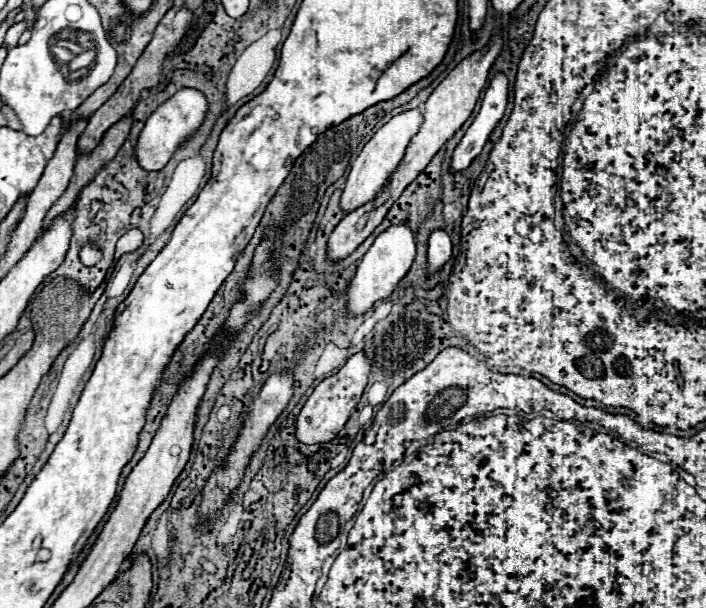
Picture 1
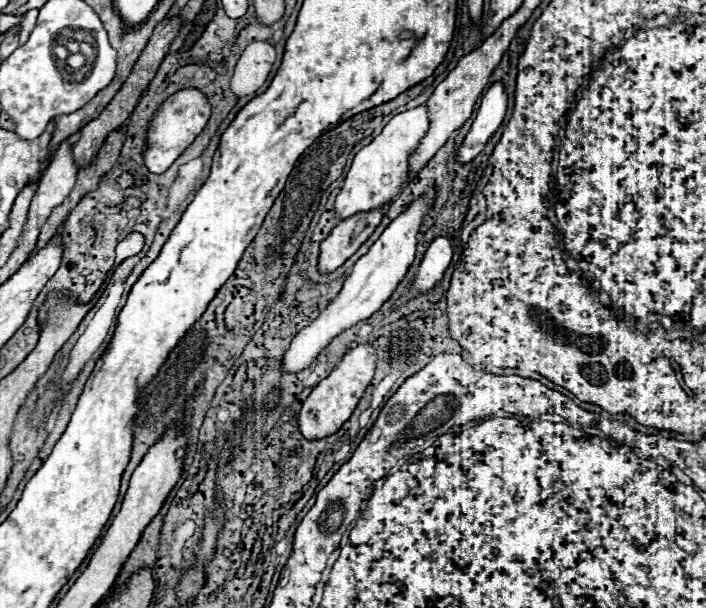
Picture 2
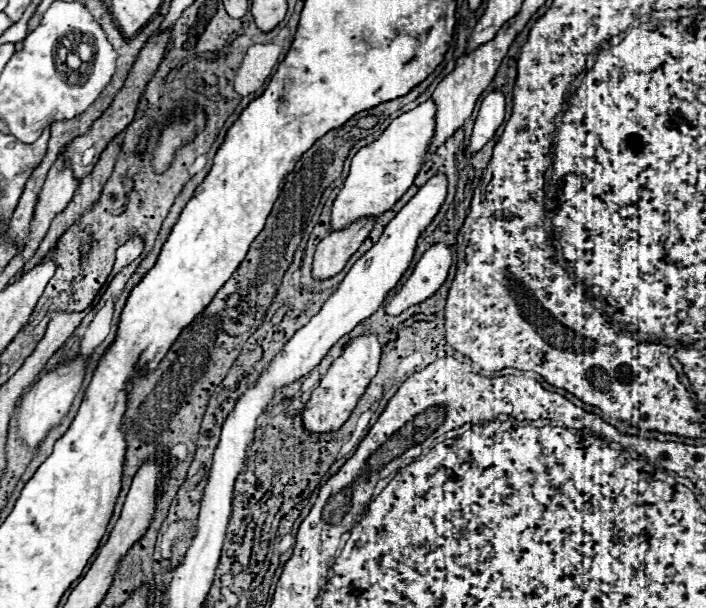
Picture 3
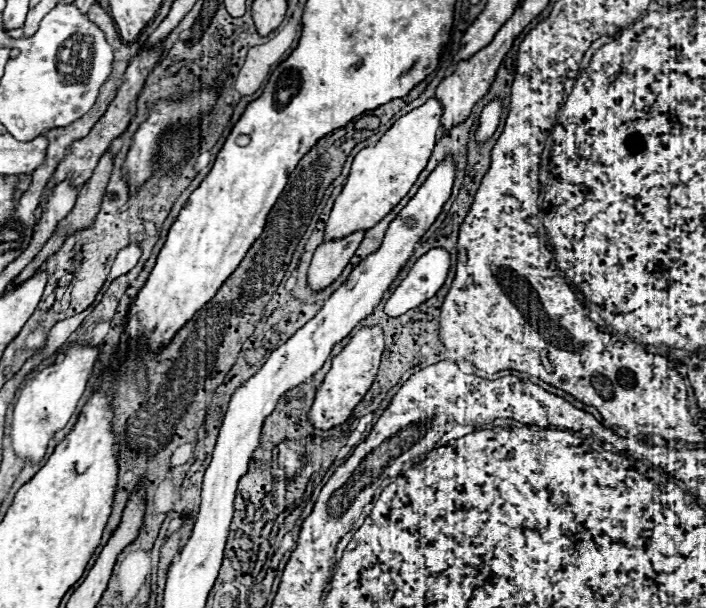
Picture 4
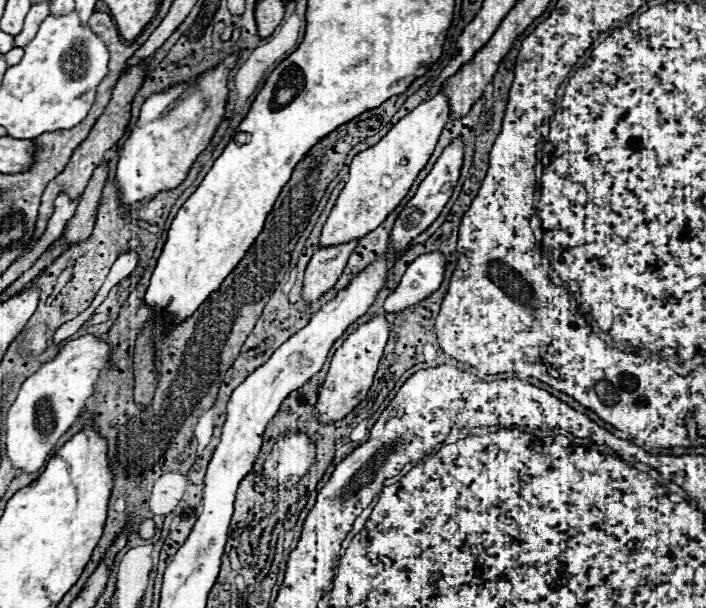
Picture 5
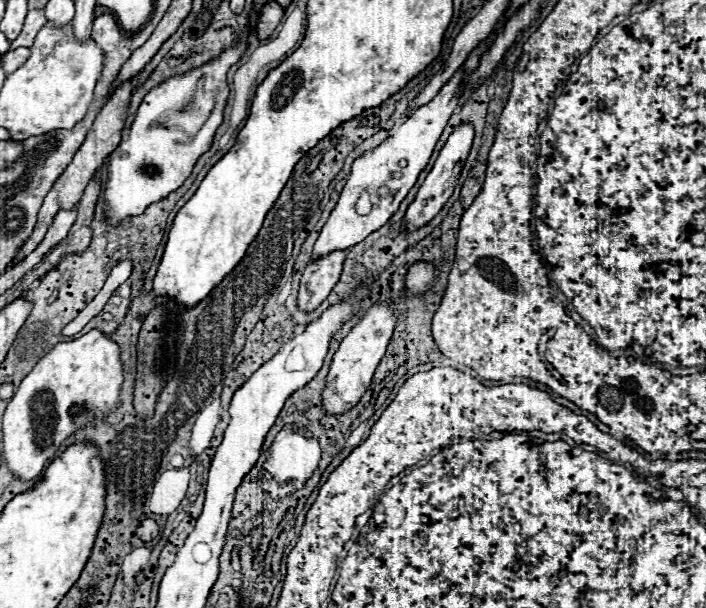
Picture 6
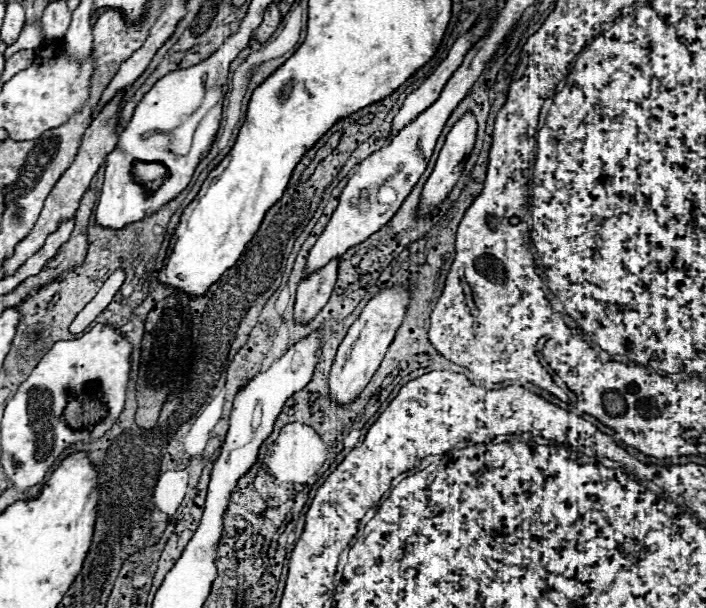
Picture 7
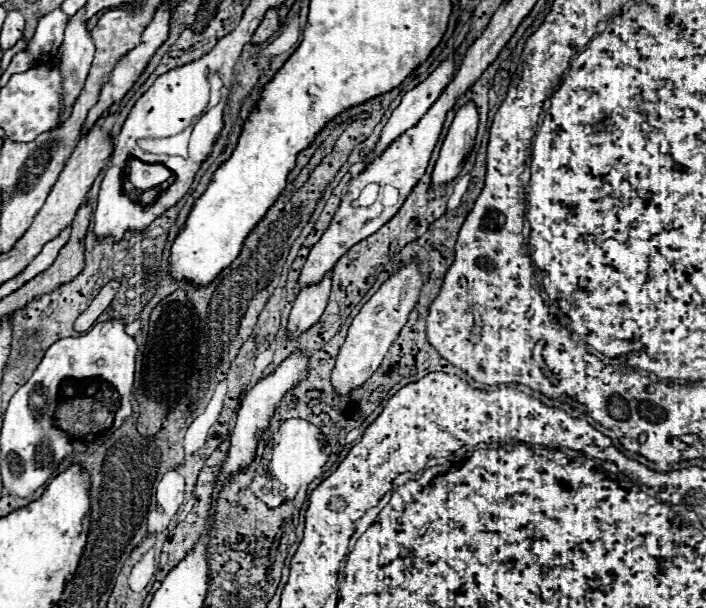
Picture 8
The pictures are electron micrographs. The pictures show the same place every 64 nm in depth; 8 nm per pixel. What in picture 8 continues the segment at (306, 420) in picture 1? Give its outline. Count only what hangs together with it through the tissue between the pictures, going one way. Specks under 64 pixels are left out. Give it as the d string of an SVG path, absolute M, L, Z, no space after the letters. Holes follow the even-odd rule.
M410 262L400 272L392 274L380 290L362 306L360 314L352 320L346 342L342 344L334 370L332 370L332 386L340 396L348 396L352 390L360 388L380 366L384 354L398 338L398 332L408 320L410 310L416 306L422 288L422 274L418 270L418 262Z

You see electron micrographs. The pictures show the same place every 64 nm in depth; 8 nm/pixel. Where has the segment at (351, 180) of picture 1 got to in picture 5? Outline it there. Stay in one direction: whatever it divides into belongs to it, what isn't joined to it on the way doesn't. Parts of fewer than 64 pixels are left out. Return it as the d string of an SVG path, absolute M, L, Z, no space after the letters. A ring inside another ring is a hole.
M436 94L428 102L422 102L410 114L400 118L376 146L362 150L354 156L350 164L348 182L322 228L320 246L336 246L346 244L350 240L358 240L386 220L386 216L408 194L420 170L428 164L428 158L432 156L440 132L448 122L448 114L448 98L444 94Z

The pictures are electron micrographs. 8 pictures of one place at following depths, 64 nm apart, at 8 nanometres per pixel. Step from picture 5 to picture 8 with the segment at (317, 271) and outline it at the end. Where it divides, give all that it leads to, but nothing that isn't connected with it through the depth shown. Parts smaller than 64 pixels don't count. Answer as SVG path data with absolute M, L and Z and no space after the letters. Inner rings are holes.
M332 270L324 274L324 278L318 284L304 286L294 302L294 308L290 312L288 320L288 334L298 336L300 332L308 330L316 320L322 316L326 302L328 302L328 292L332 288Z

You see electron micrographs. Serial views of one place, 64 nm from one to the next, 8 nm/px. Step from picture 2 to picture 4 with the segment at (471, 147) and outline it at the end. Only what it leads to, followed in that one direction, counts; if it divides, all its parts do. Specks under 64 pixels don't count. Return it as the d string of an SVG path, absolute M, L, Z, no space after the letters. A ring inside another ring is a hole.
M494 98L490 100L482 112L480 112L480 122L478 122L478 128L476 128L476 144L482 144L486 142L498 128L500 124L500 114L502 114L502 102L500 98Z

